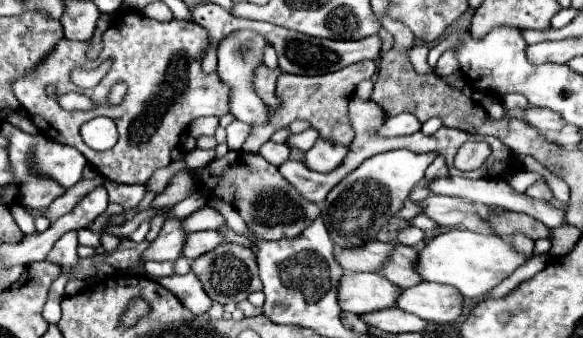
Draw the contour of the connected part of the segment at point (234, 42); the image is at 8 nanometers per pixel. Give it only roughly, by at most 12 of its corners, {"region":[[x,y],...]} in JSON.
{"region":[[234,30],[218,44],[218,76],[230,88],[230,114],[266,120],[252,90],[268,40]]}

